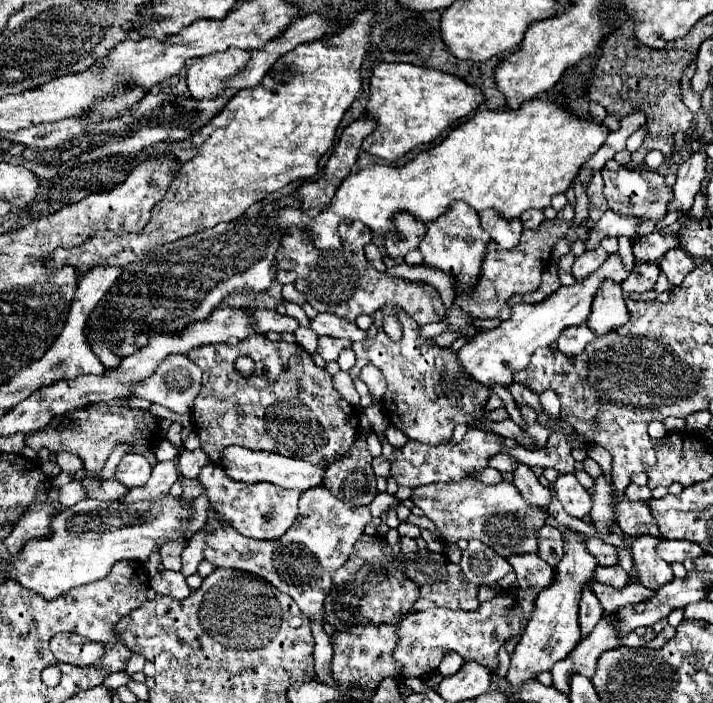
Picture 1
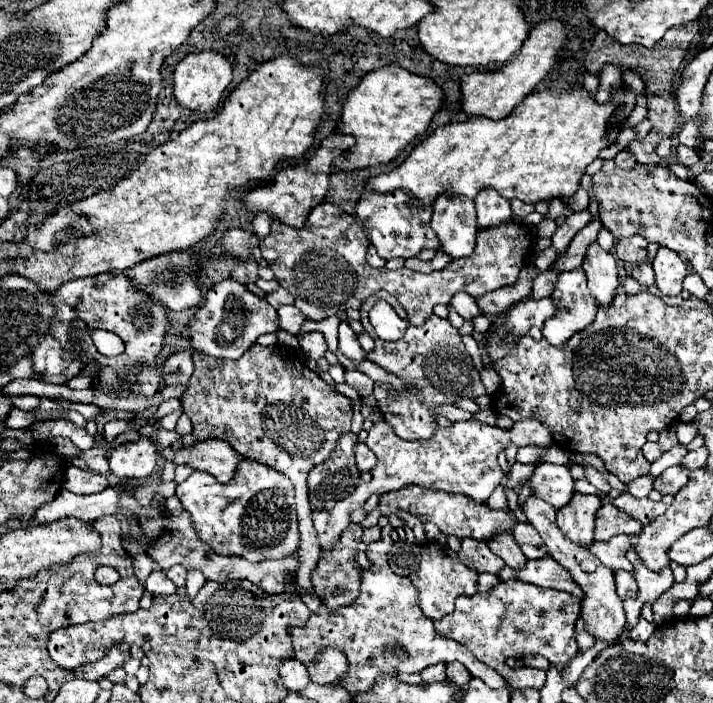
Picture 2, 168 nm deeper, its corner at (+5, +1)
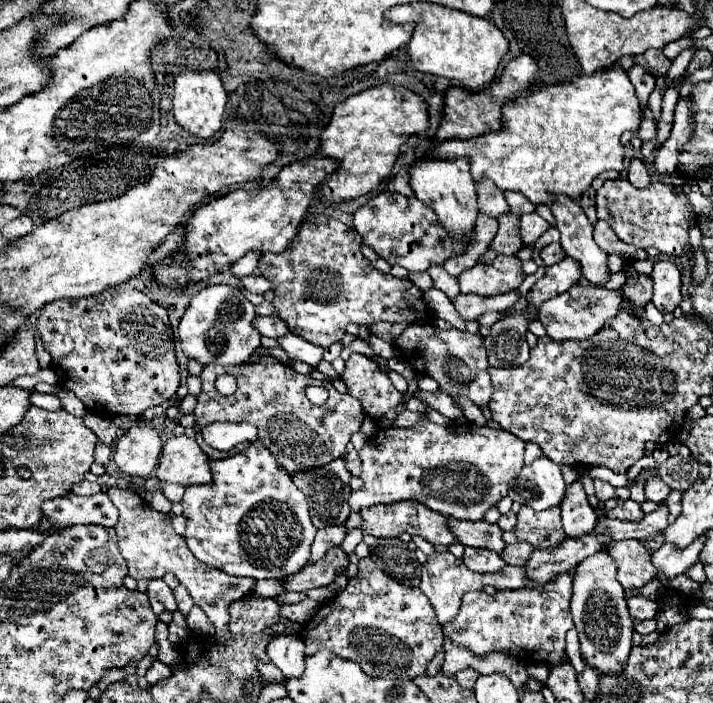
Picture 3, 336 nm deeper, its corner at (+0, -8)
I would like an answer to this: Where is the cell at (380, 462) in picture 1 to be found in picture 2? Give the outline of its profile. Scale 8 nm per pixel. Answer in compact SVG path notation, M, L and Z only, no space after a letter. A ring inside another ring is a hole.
M358 442L358 446L356 446L356 466L358 466L358 470L360 472L370 472L376 466L376 462L378 460L376 460L374 452L366 444Z

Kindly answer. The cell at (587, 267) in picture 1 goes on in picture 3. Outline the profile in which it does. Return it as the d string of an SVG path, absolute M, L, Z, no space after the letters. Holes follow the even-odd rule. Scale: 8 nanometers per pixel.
M573 285L569 291L553 297L541 305L539 321L547 329L547 335L557 341L563 341L563 339L583 341L583 339L589 339L591 335L595 335L609 317L617 315L621 301L623 299L621 299L619 291L609 291L609 289L599 289L599 287L589 289L589 287Z

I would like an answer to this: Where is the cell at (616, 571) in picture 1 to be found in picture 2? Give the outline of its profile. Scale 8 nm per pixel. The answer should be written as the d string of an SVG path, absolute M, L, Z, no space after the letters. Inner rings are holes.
M618 570L618 572L614 572L614 580L616 580L616 592L620 594L620 598L636 596L638 586L636 586L636 580L634 580L634 576L630 572Z

